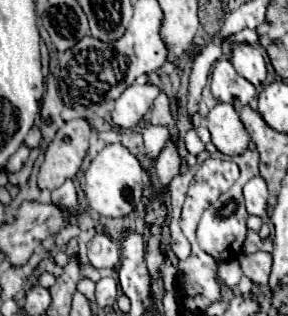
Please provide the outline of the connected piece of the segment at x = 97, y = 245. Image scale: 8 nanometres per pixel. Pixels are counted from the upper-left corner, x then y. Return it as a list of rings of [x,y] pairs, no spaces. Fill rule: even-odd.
[[[97,233],[87,243],[87,257],[95,269],[113,269],[121,261],[117,243],[105,233]]]

